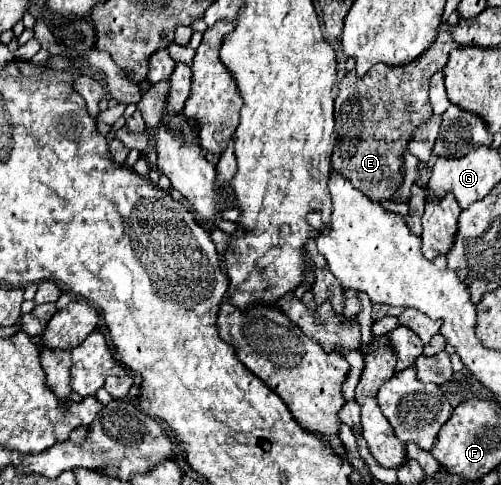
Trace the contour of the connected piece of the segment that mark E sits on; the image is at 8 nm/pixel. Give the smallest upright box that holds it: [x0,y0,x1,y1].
[331,30,459,202]

